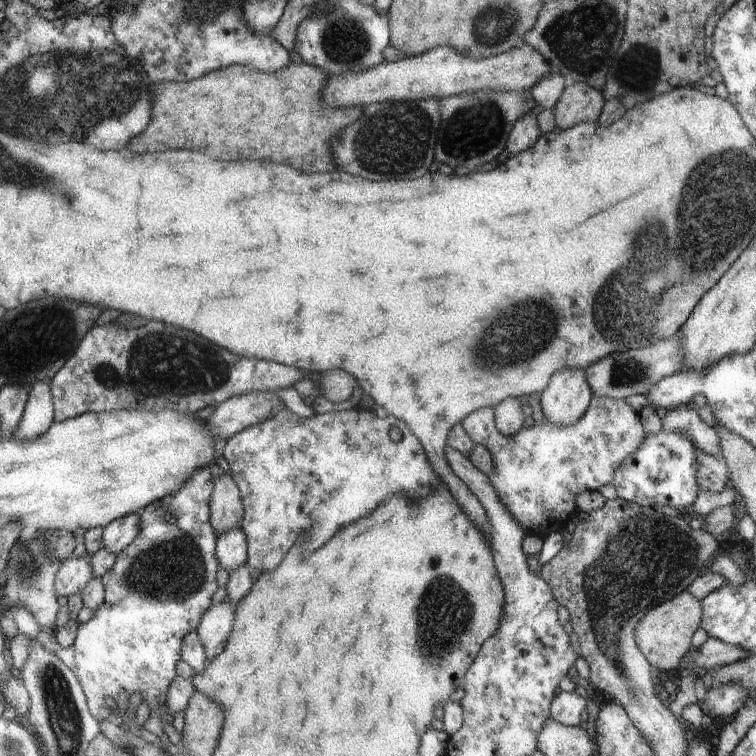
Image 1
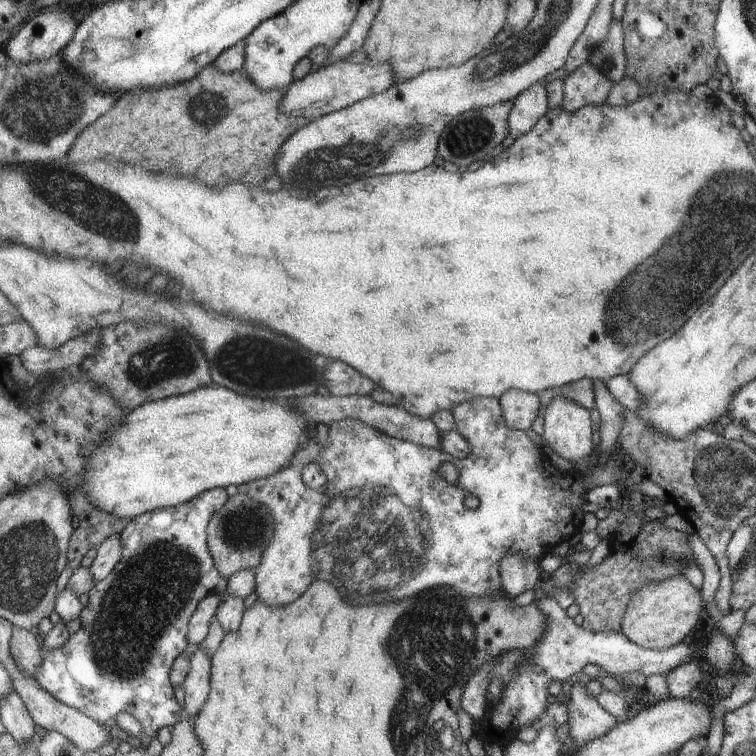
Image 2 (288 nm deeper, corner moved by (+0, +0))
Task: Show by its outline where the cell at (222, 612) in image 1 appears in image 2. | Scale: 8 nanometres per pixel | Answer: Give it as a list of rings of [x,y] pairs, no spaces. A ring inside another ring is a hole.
[[[197,648],[191,656],[191,672],[187,682],[183,684],[185,690],[185,712],[191,718],[197,718],[205,708],[211,692],[213,692],[213,656],[207,650]]]

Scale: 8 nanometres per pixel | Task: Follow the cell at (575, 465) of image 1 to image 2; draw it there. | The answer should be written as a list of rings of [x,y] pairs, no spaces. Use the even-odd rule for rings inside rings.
[[[475,398],[457,404],[451,412],[455,416],[455,432],[459,432],[471,448],[465,460],[443,452],[431,454],[427,448],[389,438],[357,420],[341,420],[327,426],[327,442],[319,442],[317,436],[307,436],[287,468],[273,476],[251,480],[247,484],[247,494],[267,506],[275,522],[275,536],[263,552],[263,564],[255,568],[257,598],[273,608],[289,604],[303,596],[311,586],[311,572],[315,572],[315,580],[325,578],[331,582],[331,576],[335,582],[341,580],[335,588],[349,604],[353,604],[355,594],[367,596],[371,592],[389,590],[411,574],[411,580],[407,580],[403,588],[395,588],[391,598],[405,598],[433,586],[455,588],[457,592],[463,592],[463,596],[493,598],[495,590],[501,590],[499,560],[507,552],[523,552],[531,560],[541,560],[581,526],[585,514],[581,512],[581,494],[593,490],[593,486],[613,484],[621,476],[623,452],[617,444],[611,448],[607,462],[599,462],[601,450],[597,446],[589,466],[585,466],[585,462],[575,462],[571,472],[559,472],[525,432],[511,430],[505,424],[503,410],[495,398]],[[313,462],[319,464],[327,476],[327,484],[321,490],[311,490],[303,480],[303,468]],[[467,496],[479,500],[475,510],[463,506]]]

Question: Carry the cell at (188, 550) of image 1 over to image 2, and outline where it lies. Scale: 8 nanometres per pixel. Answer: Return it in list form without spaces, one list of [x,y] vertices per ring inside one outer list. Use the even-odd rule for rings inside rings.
[[[213,488],[181,506],[159,508],[131,520],[121,532],[125,548],[123,560],[107,580],[97,582],[91,590],[91,602],[81,614],[81,630],[57,650],[43,648],[43,664],[37,668],[35,678],[61,702],[105,724],[113,736],[121,736],[121,742],[129,742],[135,750],[147,748],[149,740],[157,738],[161,728],[173,730],[183,720],[185,708],[175,700],[171,672],[187,648],[191,618],[197,614],[199,604],[203,604],[207,596],[223,594],[229,588],[229,578],[217,568],[209,544],[209,524],[229,500],[225,488]],[[121,712],[129,712],[141,724],[143,732],[139,738],[123,736],[123,730],[117,726]]]

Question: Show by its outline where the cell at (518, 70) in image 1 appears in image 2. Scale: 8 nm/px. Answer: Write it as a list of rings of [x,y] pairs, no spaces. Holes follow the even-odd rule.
[[[335,62],[329,64],[317,72],[309,72],[303,80],[293,82],[287,90],[287,96],[283,100],[281,112],[289,114],[291,118],[309,118],[309,120],[319,120],[331,112],[349,108],[351,104],[377,96],[383,90],[391,88],[397,84],[393,64],[375,64],[375,66],[365,66],[365,64],[351,64],[351,62]]]

